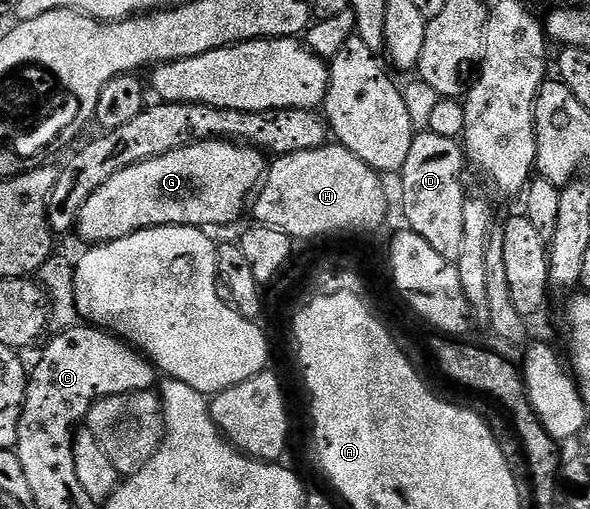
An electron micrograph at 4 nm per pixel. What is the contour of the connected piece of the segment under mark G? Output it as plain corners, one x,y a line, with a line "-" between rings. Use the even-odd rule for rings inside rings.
221,137
187,143
185,147
178,147
160,157
145,159
108,177
108,181
104,181
104,185
100,185
100,189
96,189
96,193
92,193
88,201
84,201
78,214
76,235
79,235
86,245
97,245
111,243
149,227
211,229
210,227
222,227
225,223
234,223
242,215
246,198
248,203
251,196
259,190
267,170
267,156
259,148
239,145

